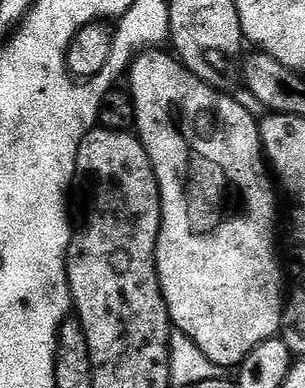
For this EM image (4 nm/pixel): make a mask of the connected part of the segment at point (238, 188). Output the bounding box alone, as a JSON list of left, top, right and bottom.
[127,48,283,368]

